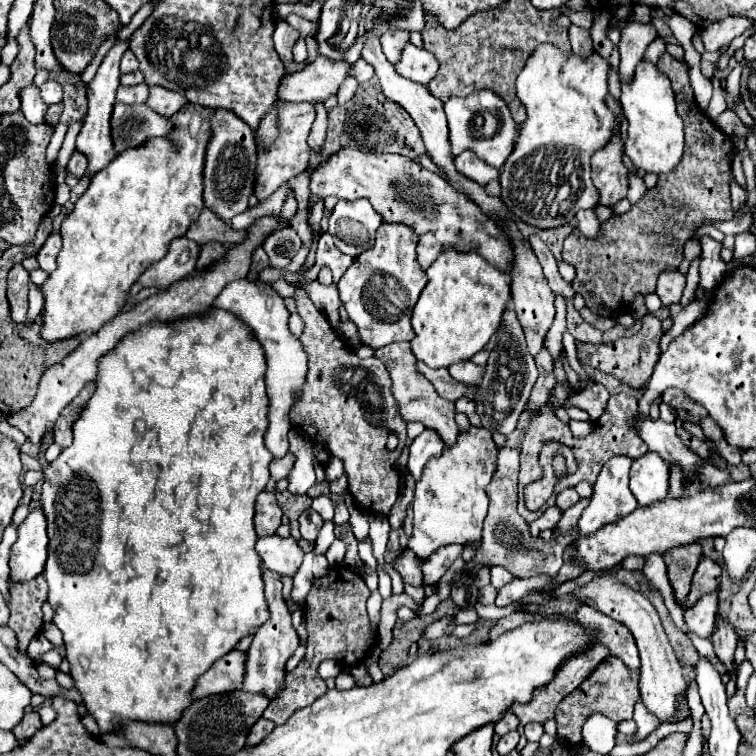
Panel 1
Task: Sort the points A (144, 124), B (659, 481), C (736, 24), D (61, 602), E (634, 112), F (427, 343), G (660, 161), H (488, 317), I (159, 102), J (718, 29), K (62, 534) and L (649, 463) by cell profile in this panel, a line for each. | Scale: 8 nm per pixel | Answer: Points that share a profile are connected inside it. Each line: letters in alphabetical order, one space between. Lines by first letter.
A
B L
C J
D K
E G
F H
I

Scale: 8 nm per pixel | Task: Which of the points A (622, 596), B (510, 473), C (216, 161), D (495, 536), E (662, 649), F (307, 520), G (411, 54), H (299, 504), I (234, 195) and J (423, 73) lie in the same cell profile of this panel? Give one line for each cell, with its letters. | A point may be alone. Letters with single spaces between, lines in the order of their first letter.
A E
B D
C I
F
G J
H

